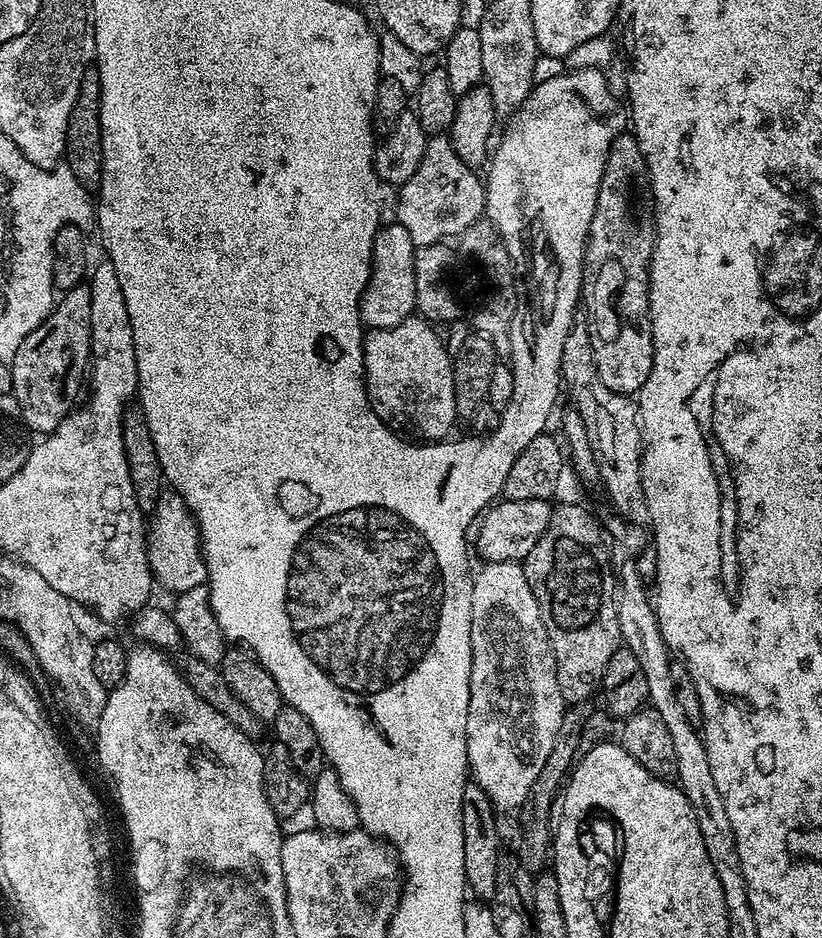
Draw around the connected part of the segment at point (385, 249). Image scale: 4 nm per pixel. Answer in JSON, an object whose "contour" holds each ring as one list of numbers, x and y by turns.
{"contour":[[391,222,372,238,368,284,360,299,360,323,369,329,389,328,409,319,416,306,414,290,414,254,417,245,398,222]]}

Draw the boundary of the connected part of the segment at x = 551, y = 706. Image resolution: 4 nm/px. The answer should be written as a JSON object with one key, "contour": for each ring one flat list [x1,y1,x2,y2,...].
{"contour":[[503,560,497,564,491,562,483,565,480,573,475,573,472,580,472,625,470,626,470,646,472,661,470,662,470,706,466,714,466,754,468,755,468,771,471,779,488,795,488,801,497,810,512,808,519,810,526,802,538,774,542,774,542,766,546,766,546,758,550,758,550,750,554,750,556,735,564,721,566,705,562,698,562,690,556,677,556,659,552,656,552,645,548,642,548,632,544,629,544,619,540,616,540,604,532,592,530,582,526,578,523,567,519,563]]}

